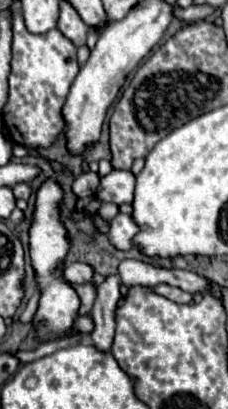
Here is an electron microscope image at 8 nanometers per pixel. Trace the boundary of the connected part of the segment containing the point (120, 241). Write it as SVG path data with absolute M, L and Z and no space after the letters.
M119 213L113 221L111 221L111 229L109 229L109 239L113 241L113 245L121 251L127 251L133 247L133 237L141 231L141 227L133 221L131 215Z

